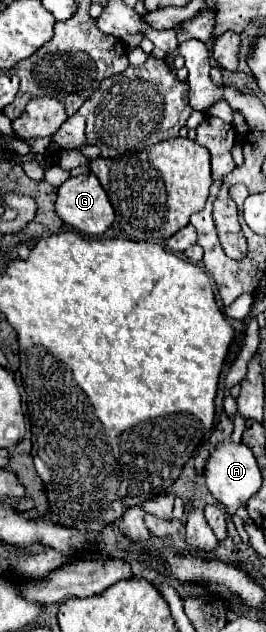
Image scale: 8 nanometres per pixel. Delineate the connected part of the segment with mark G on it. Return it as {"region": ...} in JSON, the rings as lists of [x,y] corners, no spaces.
{"region":[[[81,174],[81,176],[75,176],[75,178],[67,178],[57,188],[55,212],[65,224],[69,224],[73,230],[77,230],[77,232],[81,232],[85,236],[103,234],[115,220],[113,206],[109,204],[109,198],[107,198],[105,190],[101,188],[97,176],[93,176],[93,174]]]}

